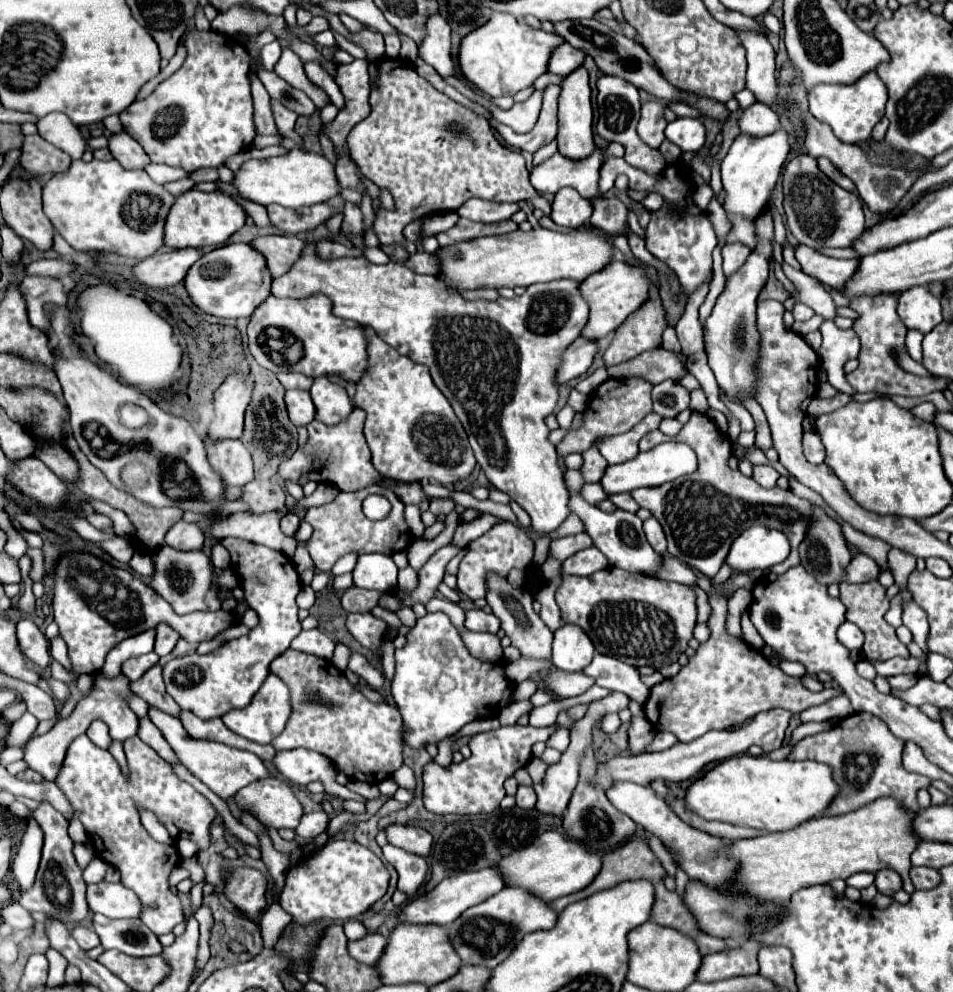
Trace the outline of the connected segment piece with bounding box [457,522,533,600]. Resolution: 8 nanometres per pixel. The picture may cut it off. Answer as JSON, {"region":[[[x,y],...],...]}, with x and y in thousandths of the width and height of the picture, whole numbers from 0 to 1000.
{"region":[[[536,526],[519,528],[511,538],[491,548],[490,553],[490,560],[484,565],[482,577],[480,577],[480,595],[492,605],[509,603],[511,599],[509,581],[513,575],[526,581],[532,581],[536,573],[553,575],[553,571],[557,571],[557,565],[559,565],[559,546],[553,542],[553,538],[547,532],[542,532]]]}

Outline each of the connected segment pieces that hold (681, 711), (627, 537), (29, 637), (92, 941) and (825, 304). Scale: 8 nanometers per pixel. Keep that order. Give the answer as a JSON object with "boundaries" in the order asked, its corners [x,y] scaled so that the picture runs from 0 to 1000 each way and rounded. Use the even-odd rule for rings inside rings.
{"boundaries":[[[[746,587],[746,591],[746,621],[742,625],[746,635],[744,645],[733,649],[729,661],[723,663],[710,681],[687,690],[679,708],[675,710],[677,724],[689,738],[704,738],[712,748],[725,748],[744,736],[765,736],[778,732],[807,714],[824,714],[838,720],[882,700],[882,696],[874,694],[866,694],[864,698],[847,696],[841,683],[822,679],[815,671],[807,669],[807,665],[794,653],[767,641],[761,633],[763,603],[757,601],[759,587]]],[[[593,472],[591,474],[591,484],[593,490],[597,494],[597,512],[601,518],[605,518],[614,530],[614,536],[620,540],[622,550],[626,550],[639,565],[641,571],[645,573],[654,573],[658,577],[671,577],[671,579],[679,579],[679,581],[689,581],[687,575],[692,571],[694,560],[687,558],[687,554],[679,548],[677,538],[675,538],[675,526],[668,522],[668,518],[656,516],[656,514],[643,514],[643,516],[633,516],[624,510],[620,510],[616,504],[612,504],[612,500],[608,498],[614,485],[610,478],[610,474],[601,474],[601,472]]],[[[35,625],[18,627],[18,643],[20,643],[24,659],[33,667],[37,667],[43,673],[47,673],[47,669],[51,669],[51,665],[54,665],[51,645],[47,643],[47,639],[39,633],[39,629]]],[[[77,935],[77,938],[75,938],[75,944],[79,944],[81,952],[83,952],[87,958],[95,958],[95,956],[100,956],[100,954],[106,952],[106,950],[104,950],[104,944],[102,944],[98,938],[93,938],[93,935]]],[[[820,266],[822,268],[822,276],[832,284],[832,288],[838,294],[838,304],[847,306],[849,310],[853,310],[855,317],[859,317],[866,323],[874,323],[878,319],[878,310],[874,306],[874,300],[870,298],[870,294],[851,278],[843,276],[841,272],[830,270],[828,266]]]]}

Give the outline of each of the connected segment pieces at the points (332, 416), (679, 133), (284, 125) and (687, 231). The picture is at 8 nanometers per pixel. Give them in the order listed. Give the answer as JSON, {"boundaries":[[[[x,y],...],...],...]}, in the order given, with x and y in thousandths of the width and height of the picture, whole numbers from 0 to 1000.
{"boundaries":[[[[343,379],[331,381],[324,395],[326,395],[328,407],[331,407],[331,413],[333,413],[331,423],[335,423],[343,429],[358,427],[366,419],[366,415],[370,413],[368,401],[364,399],[362,391],[345,385]]],[[[710,119],[700,125],[698,137],[710,145],[715,153],[733,153],[740,145],[740,127],[733,119]]],[[[285,100],[284,107],[290,127],[297,138],[305,139],[313,145],[318,146],[316,137],[307,131],[310,129],[313,116],[299,108],[293,101]]],[[[639,157],[633,161],[631,167],[631,181],[629,181],[629,194],[637,196],[643,185],[645,179],[650,175],[656,175],[660,179],[660,190],[664,192],[677,192],[677,194],[692,194],[698,202],[696,210],[692,210],[689,214],[683,214],[683,222],[679,228],[679,252],[692,260],[694,264],[698,264],[702,270],[708,272],[715,288],[719,290],[719,296],[723,298],[738,282],[742,282],[746,278],[746,268],[748,268],[748,250],[752,248],[752,238],[748,232],[748,226],[742,218],[742,214],[738,214],[736,210],[731,210],[731,206],[727,204],[727,194],[729,194],[729,185],[727,185],[727,175],[725,169],[721,169],[717,163],[708,163],[702,165],[700,169],[696,169],[696,173],[692,173],[692,177],[679,177],[679,173],[675,173],[673,169],[660,167],[654,159],[645,159]]]]}

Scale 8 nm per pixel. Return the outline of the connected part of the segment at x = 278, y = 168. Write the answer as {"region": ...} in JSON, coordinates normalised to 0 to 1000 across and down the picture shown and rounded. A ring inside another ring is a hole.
{"region":[[[305,149],[299,157],[291,157],[291,159],[257,163],[247,177],[247,190],[257,200],[270,206],[276,206],[276,208],[295,206],[299,210],[318,210],[326,206],[339,206],[356,198],[358,194],[349,165],[339,155],[324,153],[318,149]]]}

